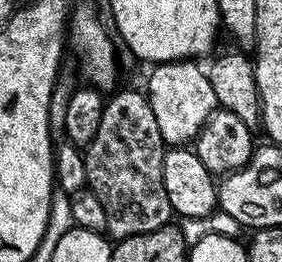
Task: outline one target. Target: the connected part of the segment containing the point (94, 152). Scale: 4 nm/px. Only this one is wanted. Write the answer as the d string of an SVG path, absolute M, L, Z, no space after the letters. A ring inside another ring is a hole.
M133 89L118 91L106 100L102 122L99 123L95 138L84 150L87 187L98 196L99 203L107 214L106 234L115 241L159 230L170 224L173 217L170 200L167 199L166 188L163 187L163 159L167 146L160 134L155 111L152 111L149 98L144 92L139 93Z

